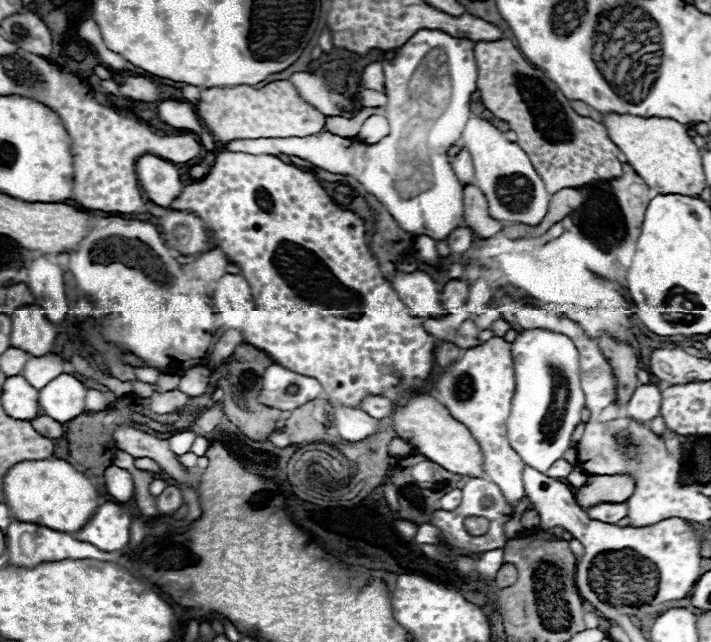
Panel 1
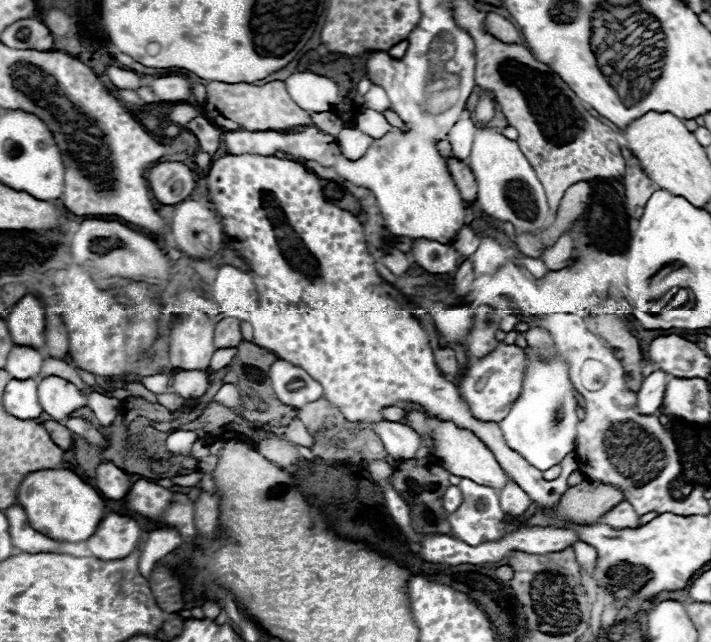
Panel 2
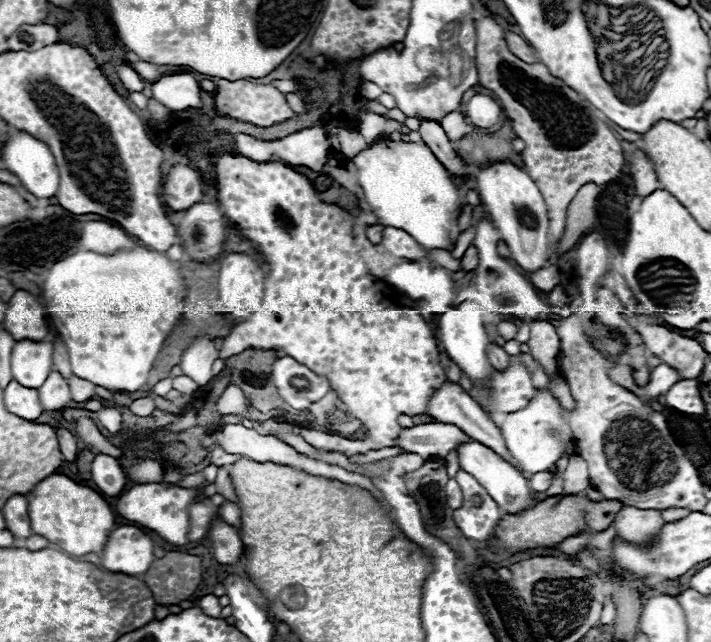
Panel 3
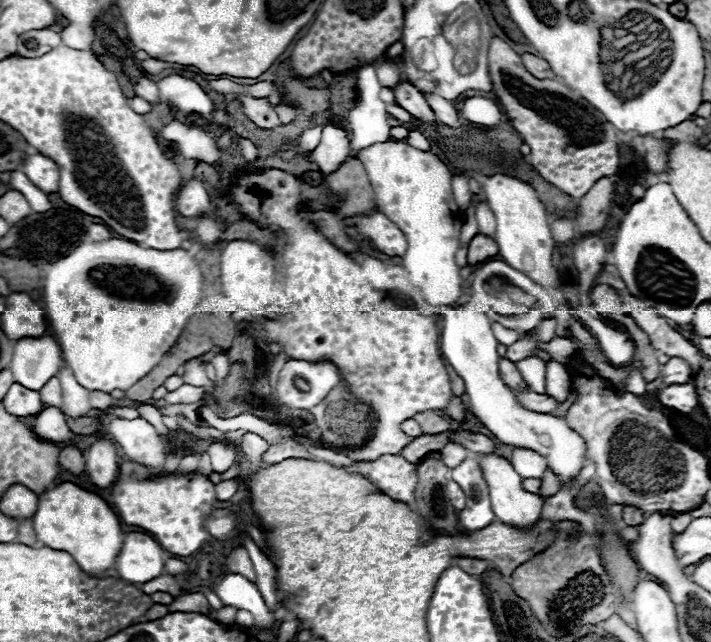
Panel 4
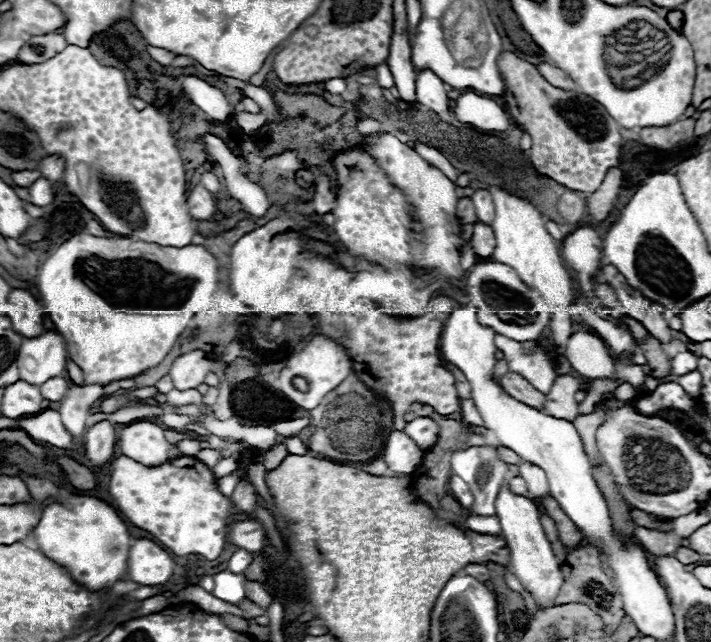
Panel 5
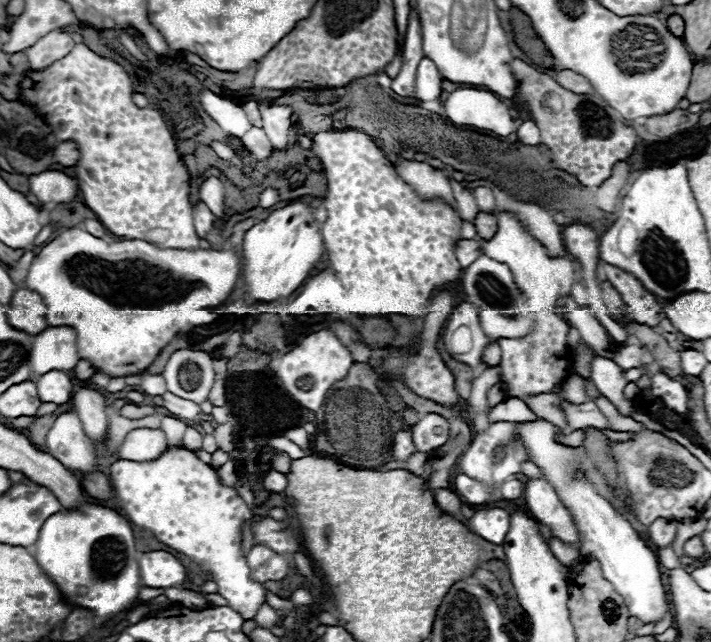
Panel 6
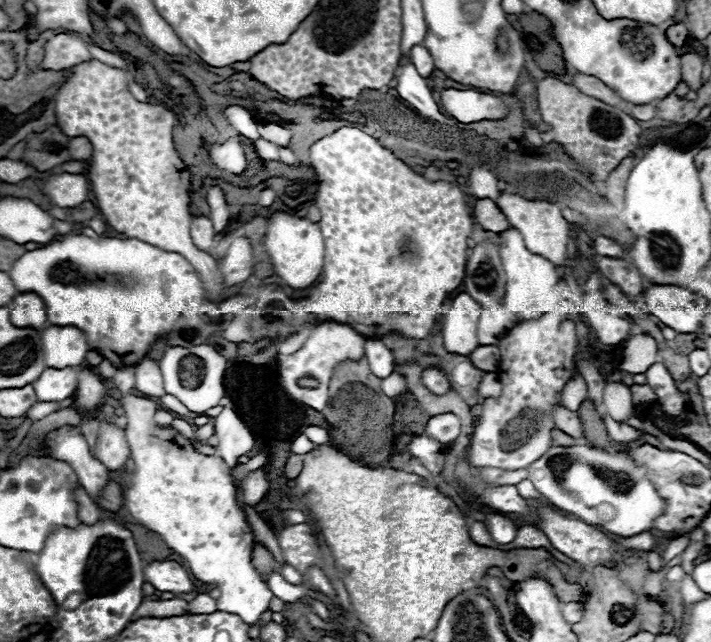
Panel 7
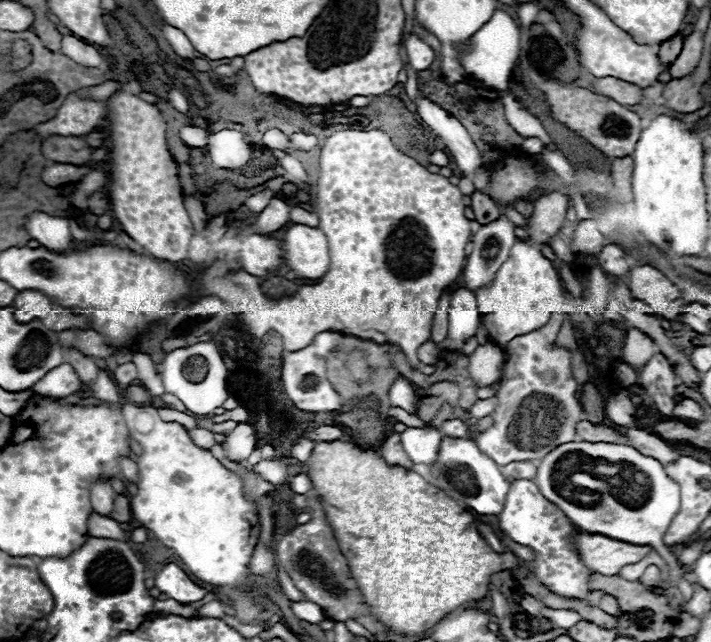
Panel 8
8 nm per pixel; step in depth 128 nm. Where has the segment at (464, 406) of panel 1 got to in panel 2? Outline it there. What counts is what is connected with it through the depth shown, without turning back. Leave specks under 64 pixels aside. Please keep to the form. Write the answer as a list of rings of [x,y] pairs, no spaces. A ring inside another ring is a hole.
[[[500,344],[494,352],[490,352],[484,358],[472,358],[468,364],[468,370],[462,374],[458,382],[458,390],[468,402],[472,414],[478,420],[484,422],[500,422],[512,408],[512,404],[518,400],[522,392],[522,380],[526,374],[526,354],[518,346]],[[510,480],[506,488],[500,492],[500,506],[502,510],[506,510],[506,514],[520,516],[532,506],[532,500],[514,480]]]

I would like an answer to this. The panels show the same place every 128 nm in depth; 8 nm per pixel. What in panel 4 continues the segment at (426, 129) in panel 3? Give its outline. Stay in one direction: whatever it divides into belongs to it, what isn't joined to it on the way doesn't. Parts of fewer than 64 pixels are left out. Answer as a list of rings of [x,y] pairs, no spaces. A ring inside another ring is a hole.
[[[400,82],[400,84],[394,88],[394,92],[396,92],[396,102],[398,102],[404,110],[408,110],[414,118],[418,118],[418,120],[422,120],[422,122],[426,122],[426,124],[430,124],[430,126],[436,124],[434,112],[430,110],[430,106],[426,104],[422,92],[420,92],[416,86],[412,86],[410,82]]]

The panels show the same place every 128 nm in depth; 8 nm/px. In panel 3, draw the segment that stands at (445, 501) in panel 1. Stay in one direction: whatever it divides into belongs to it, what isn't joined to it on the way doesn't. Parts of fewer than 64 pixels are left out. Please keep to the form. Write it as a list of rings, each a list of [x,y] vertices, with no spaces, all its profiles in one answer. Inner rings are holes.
[[[454,478],[448,480],[448,484],[446,484],[446,500],[448,500],[448,506],[454,508],[454,510],[462,506],[462,490],[460,490],[460,486],[456,484]]]

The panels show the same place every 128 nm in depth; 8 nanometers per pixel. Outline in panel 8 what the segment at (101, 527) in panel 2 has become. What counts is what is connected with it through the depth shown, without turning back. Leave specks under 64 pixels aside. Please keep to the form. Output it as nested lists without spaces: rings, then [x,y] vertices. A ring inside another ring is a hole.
[[[176,564],[164,566],[162,572],[156,576],[154,586],[156,586],[160,592],[168,594],[168,598],[172,598],[172,600],[176,600],[176,602],[180,602],[180,604],[200,602],[200,600],[208,594],[208,590],[200,588],[198,584],[194,584],[194,582],[190,580],[190,576],[188,576],[182,568],[178,568]]]

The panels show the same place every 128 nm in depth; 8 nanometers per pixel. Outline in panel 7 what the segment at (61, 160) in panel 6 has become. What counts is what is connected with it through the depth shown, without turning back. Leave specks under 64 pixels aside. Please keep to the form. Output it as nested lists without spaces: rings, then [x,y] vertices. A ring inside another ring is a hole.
[[[88,138],[70,140],[70,154],[74,160],[88,160],[92,156],[92,144]]]

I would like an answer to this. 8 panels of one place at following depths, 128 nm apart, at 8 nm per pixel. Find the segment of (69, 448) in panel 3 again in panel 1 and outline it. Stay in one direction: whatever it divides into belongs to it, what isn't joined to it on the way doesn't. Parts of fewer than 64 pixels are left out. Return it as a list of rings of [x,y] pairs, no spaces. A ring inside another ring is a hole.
[[[38,416],[32,420],[32,426],[46,438],[62,438],[66,432],[64,432],[64,426],[60,422],[54,422],[52,418],[46,418],[46,416]]]

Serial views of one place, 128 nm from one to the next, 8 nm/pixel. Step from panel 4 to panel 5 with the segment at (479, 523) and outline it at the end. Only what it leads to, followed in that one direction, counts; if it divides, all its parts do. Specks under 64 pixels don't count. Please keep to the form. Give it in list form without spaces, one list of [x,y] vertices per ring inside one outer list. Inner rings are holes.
[[[472,446],[454,454],[452,474],[466,480],[474,494],[472,514],[492,516],[496,514],[496,498],[502,482],[508,476],[508,464],[500,460],[496,446]]]

